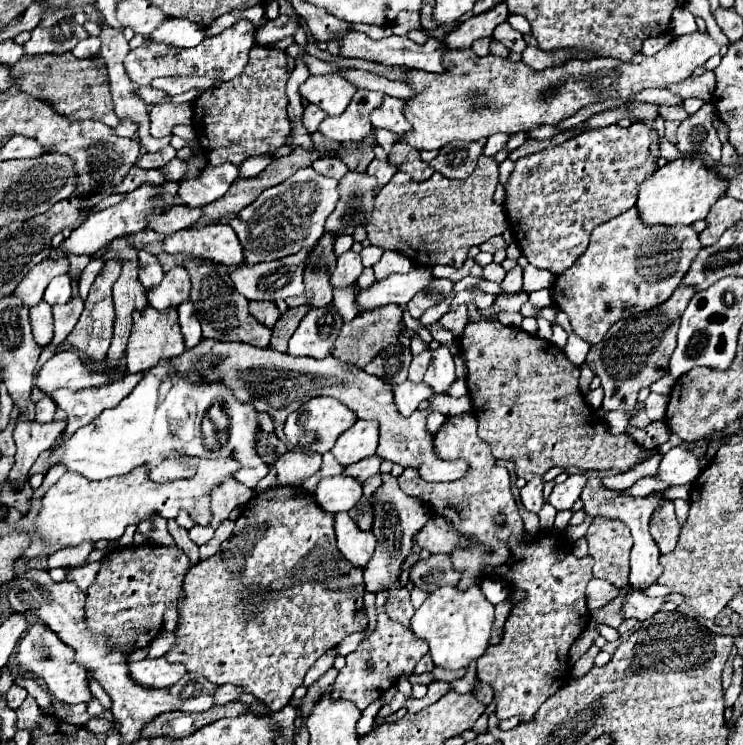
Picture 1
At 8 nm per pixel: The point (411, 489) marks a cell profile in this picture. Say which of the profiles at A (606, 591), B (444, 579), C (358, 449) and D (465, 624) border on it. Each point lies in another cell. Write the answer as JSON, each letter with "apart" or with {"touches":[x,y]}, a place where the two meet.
{"A":{"touches":[585,596]},"B":{"touches":[455,569]},"C":"apart","D":{"touches":[467,588]}}

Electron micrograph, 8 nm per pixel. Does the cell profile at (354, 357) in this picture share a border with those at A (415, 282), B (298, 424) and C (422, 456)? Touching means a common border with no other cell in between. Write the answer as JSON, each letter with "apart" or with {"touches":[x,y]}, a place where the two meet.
{"A":{"touches":[383,305]},"B":"apart","C":{"touches":[346,362]}}

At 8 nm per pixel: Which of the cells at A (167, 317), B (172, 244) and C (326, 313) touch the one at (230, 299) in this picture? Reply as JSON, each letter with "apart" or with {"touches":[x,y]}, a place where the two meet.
{"A":"apart","B":{"touches":[209,260]},"C":"apart"}

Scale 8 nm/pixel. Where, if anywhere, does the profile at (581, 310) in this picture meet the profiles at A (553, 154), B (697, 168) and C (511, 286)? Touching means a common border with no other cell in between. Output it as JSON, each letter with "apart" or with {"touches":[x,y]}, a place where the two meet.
{"A":{"touches":[589,239]},"B":{"touches":[657,224]},"C":"apart"}

